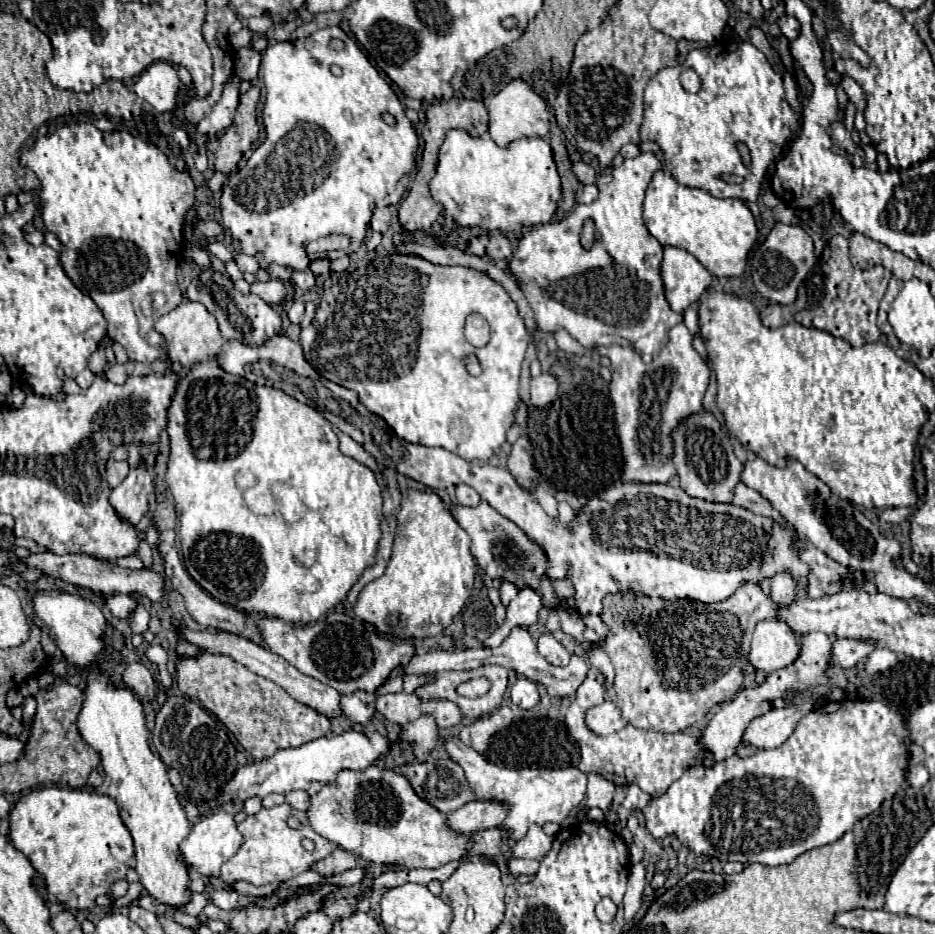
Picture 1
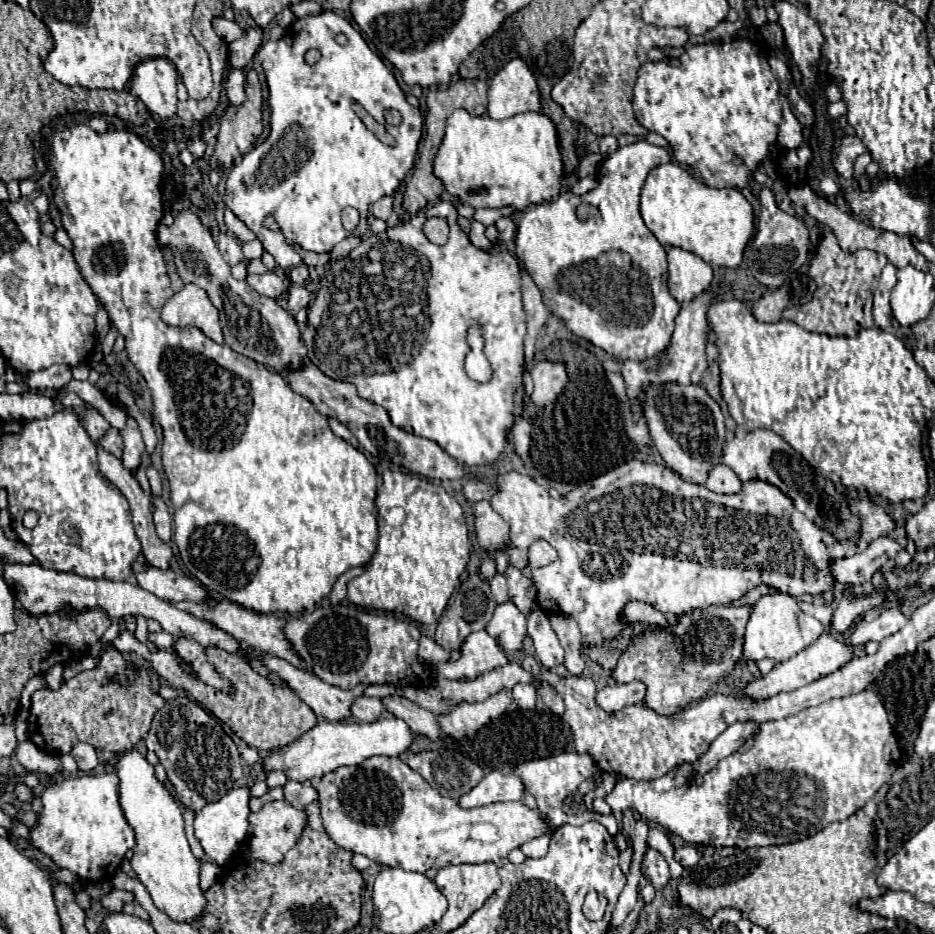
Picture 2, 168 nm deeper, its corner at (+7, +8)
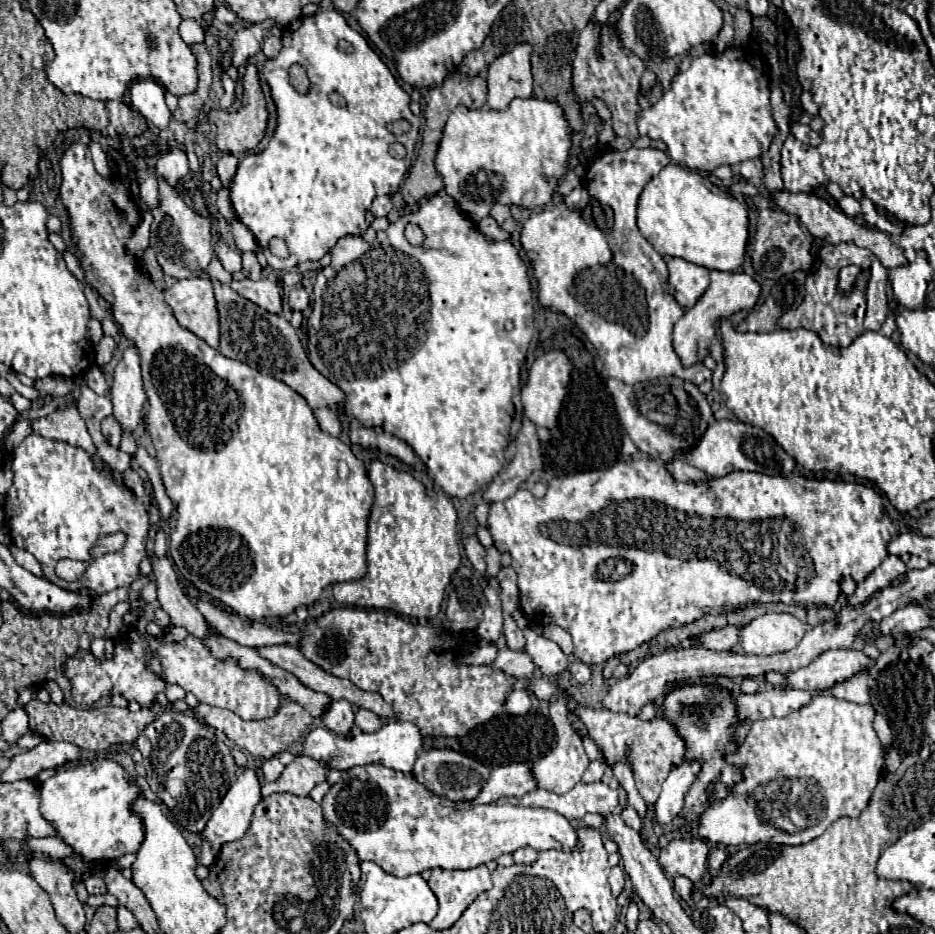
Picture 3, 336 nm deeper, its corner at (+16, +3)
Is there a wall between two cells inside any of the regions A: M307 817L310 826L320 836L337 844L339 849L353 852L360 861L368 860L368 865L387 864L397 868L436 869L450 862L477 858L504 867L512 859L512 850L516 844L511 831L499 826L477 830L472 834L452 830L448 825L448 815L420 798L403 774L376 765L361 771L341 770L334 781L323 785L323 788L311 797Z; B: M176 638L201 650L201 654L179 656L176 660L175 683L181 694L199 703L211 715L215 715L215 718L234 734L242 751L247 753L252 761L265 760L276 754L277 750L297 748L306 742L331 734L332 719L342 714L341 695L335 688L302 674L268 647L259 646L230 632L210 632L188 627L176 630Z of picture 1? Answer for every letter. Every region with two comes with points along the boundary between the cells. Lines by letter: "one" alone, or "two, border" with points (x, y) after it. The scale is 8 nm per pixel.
A: one
B: two, border (201, 651), (228, 655), (251, 671), (275, 681), (295, 699), (305, 703), (331, 720)

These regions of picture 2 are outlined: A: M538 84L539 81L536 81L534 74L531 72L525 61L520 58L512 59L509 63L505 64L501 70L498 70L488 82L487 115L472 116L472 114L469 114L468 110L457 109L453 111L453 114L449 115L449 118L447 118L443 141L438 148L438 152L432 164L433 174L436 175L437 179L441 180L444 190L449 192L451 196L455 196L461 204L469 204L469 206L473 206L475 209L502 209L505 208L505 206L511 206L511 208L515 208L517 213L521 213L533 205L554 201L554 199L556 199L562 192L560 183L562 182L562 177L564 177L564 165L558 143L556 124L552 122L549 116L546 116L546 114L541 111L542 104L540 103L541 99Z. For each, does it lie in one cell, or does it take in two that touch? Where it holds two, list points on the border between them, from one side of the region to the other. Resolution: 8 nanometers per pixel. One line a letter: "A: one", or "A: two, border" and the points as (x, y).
A: two, border (540, 111), (525, 111), (504, 119), (493, 119), (485, 115)

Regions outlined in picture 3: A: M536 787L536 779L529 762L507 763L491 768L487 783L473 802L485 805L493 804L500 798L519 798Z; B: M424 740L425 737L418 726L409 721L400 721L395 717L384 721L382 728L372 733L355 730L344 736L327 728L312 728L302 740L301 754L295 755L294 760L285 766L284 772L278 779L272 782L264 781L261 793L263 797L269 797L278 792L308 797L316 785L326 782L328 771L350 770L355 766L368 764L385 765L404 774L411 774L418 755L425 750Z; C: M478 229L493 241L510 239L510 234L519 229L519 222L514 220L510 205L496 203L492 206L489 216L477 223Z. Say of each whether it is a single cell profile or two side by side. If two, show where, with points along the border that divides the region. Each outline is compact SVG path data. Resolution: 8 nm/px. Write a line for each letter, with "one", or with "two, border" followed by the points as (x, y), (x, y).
A: one
B: two, border (301, 754), (322, 760), (331, 769)
C: two, border (489, 216), (500, 225), (510, 233)

